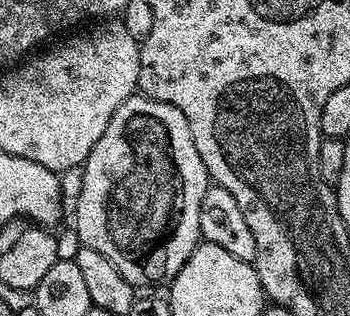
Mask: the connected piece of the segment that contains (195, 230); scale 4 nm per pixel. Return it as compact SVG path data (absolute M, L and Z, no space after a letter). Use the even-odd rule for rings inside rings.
M134 93L130 99L123 101L123 105L119 105L119 109L115 109L115 117L111 117L107 129L103 129L103 137L99 137L99 141L95 141L95 149L91 149L83 166L85 169L83 193L79 193L79 205L75 216L75 222L77 222L75 230L82 244L95 249L95 253L103 253L103 257L107 257L107 261L111 261L111 265L115 265L115 269L119 269L119 273L123 273L123 277L127 277L127 281L132 283L134 288L149 289L152 288L149 287L152 283L168 284L177 276L179 269L183 269L187 257L191 257L197 244L202 242L199 209L203 205L203 193L207 193L207 189L211 186L209 171L203 165L203 157L199 157L199 149L195 149L195 141L191 137L187 117L183 117L183 113L178 107L173 107L163 101L148 99L140 93Z

